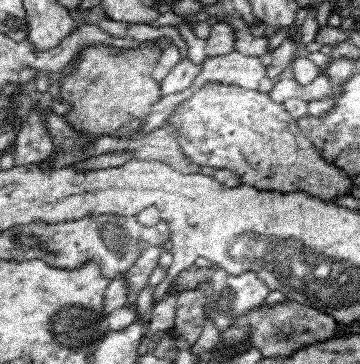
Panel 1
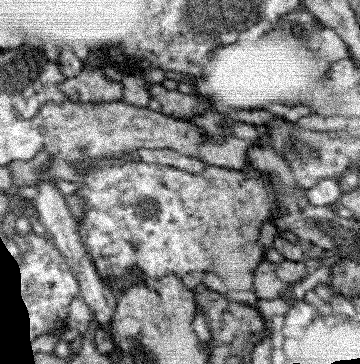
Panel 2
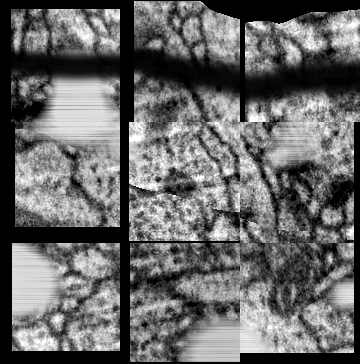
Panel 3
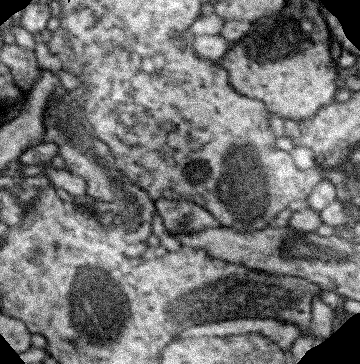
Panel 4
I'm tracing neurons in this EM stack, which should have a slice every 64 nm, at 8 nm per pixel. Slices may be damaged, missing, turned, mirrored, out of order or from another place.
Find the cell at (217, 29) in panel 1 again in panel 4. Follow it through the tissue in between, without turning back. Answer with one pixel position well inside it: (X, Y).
(325, 193)

